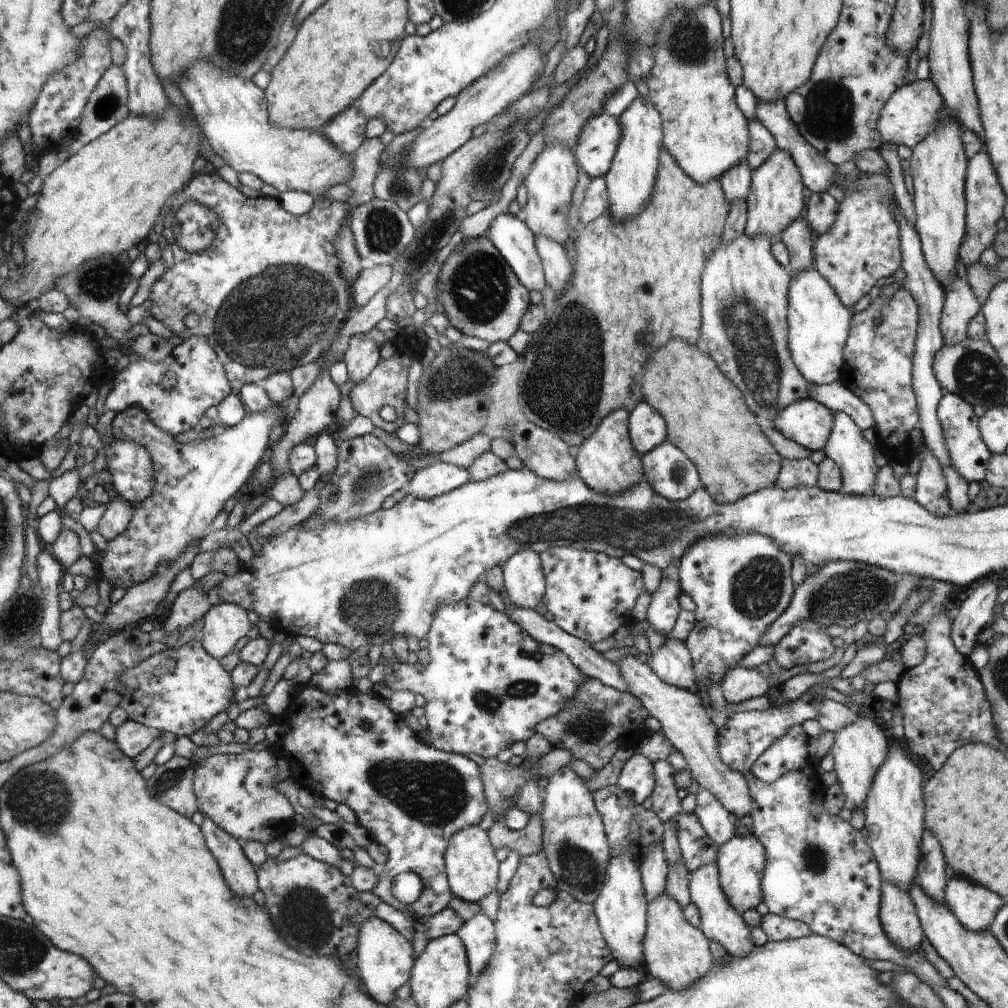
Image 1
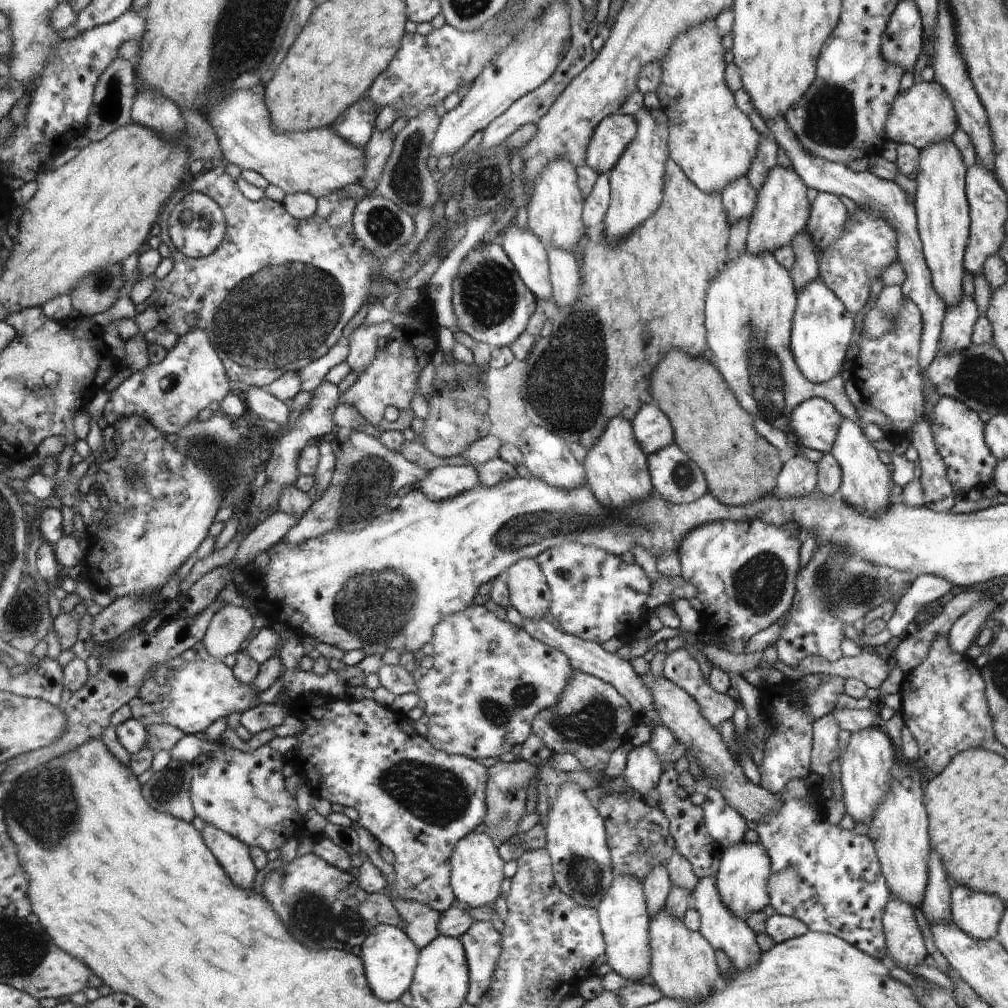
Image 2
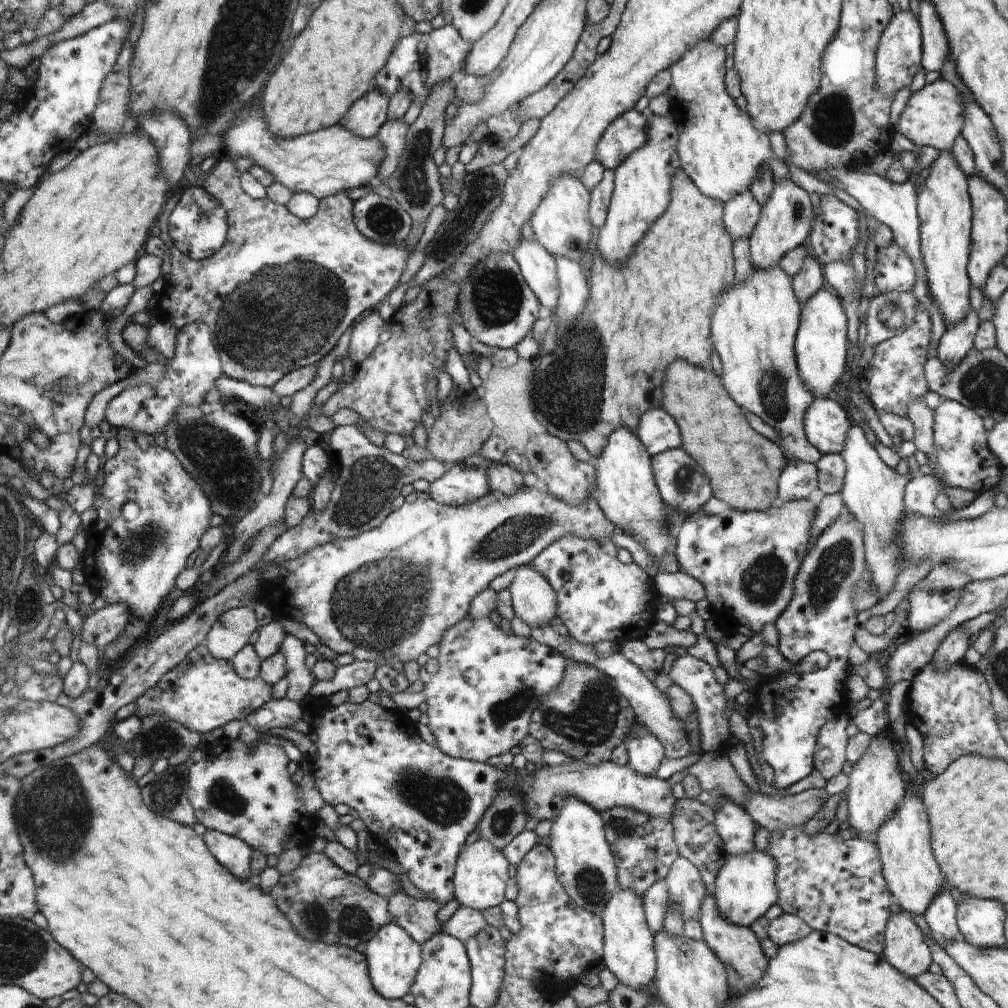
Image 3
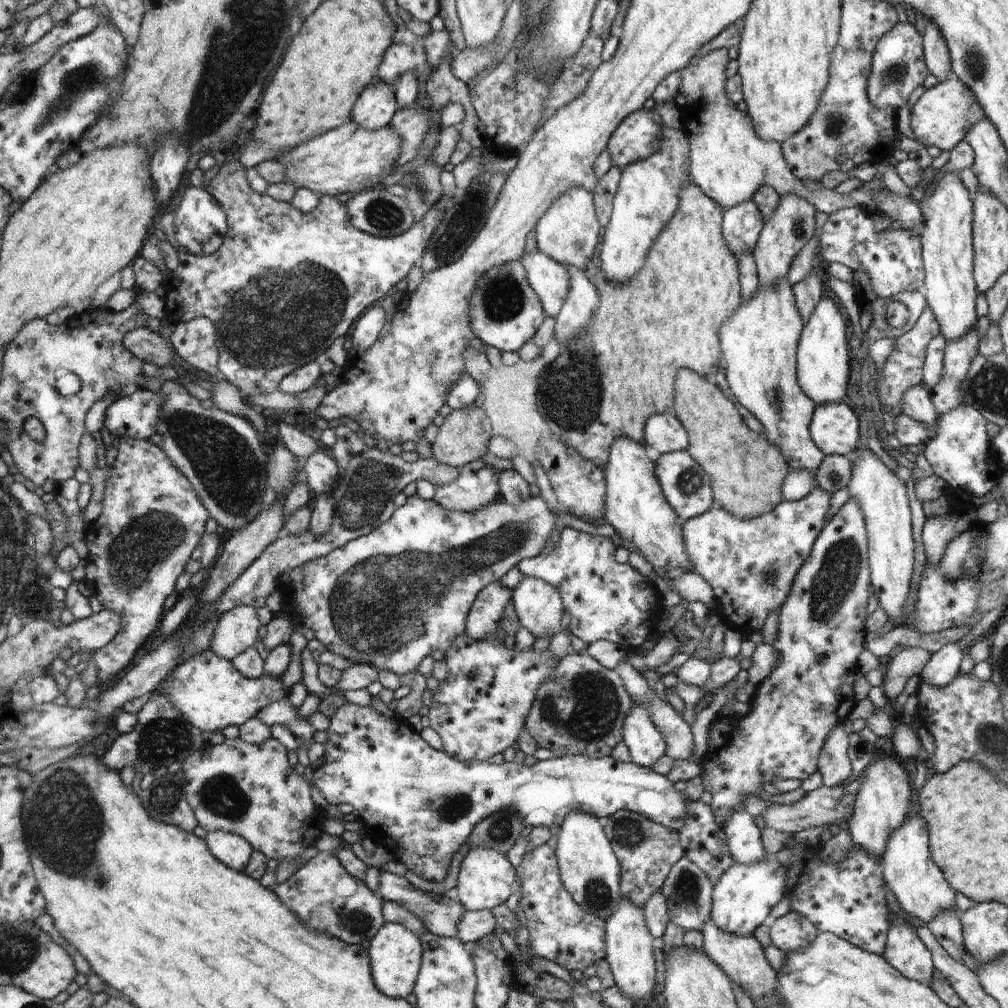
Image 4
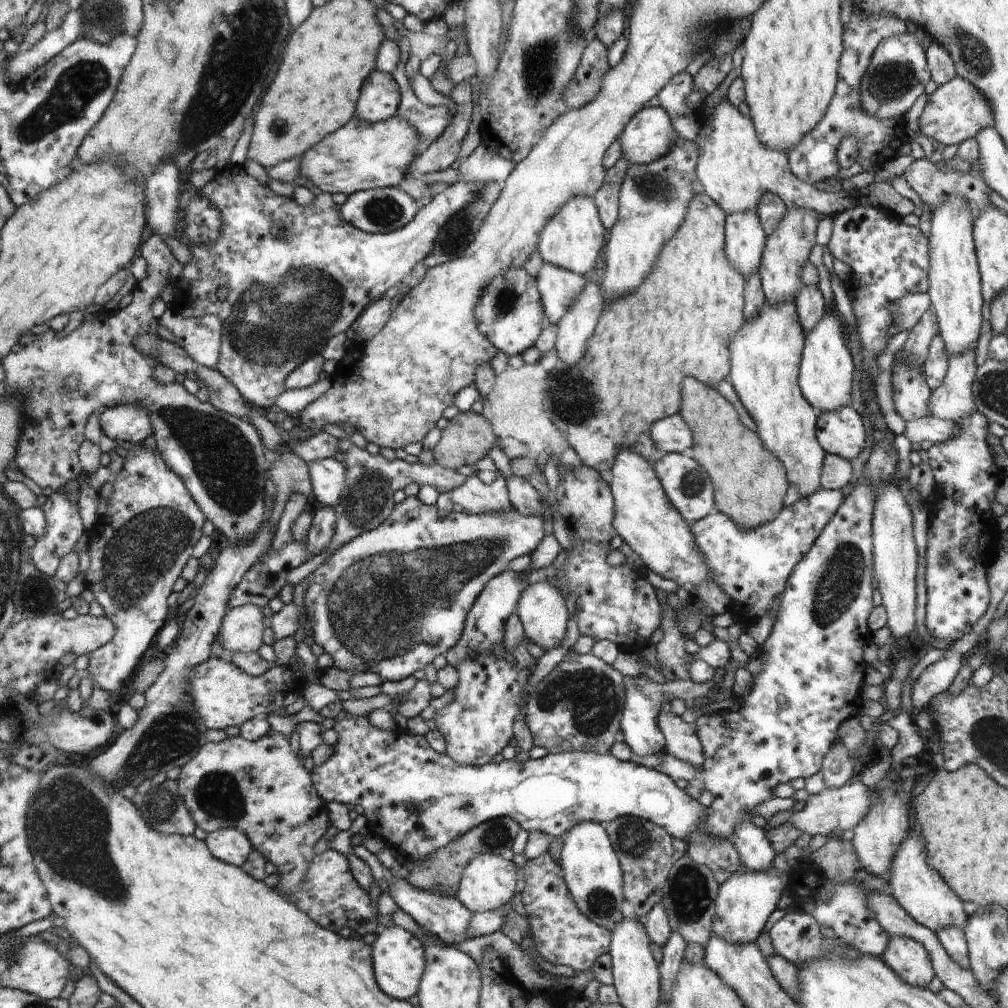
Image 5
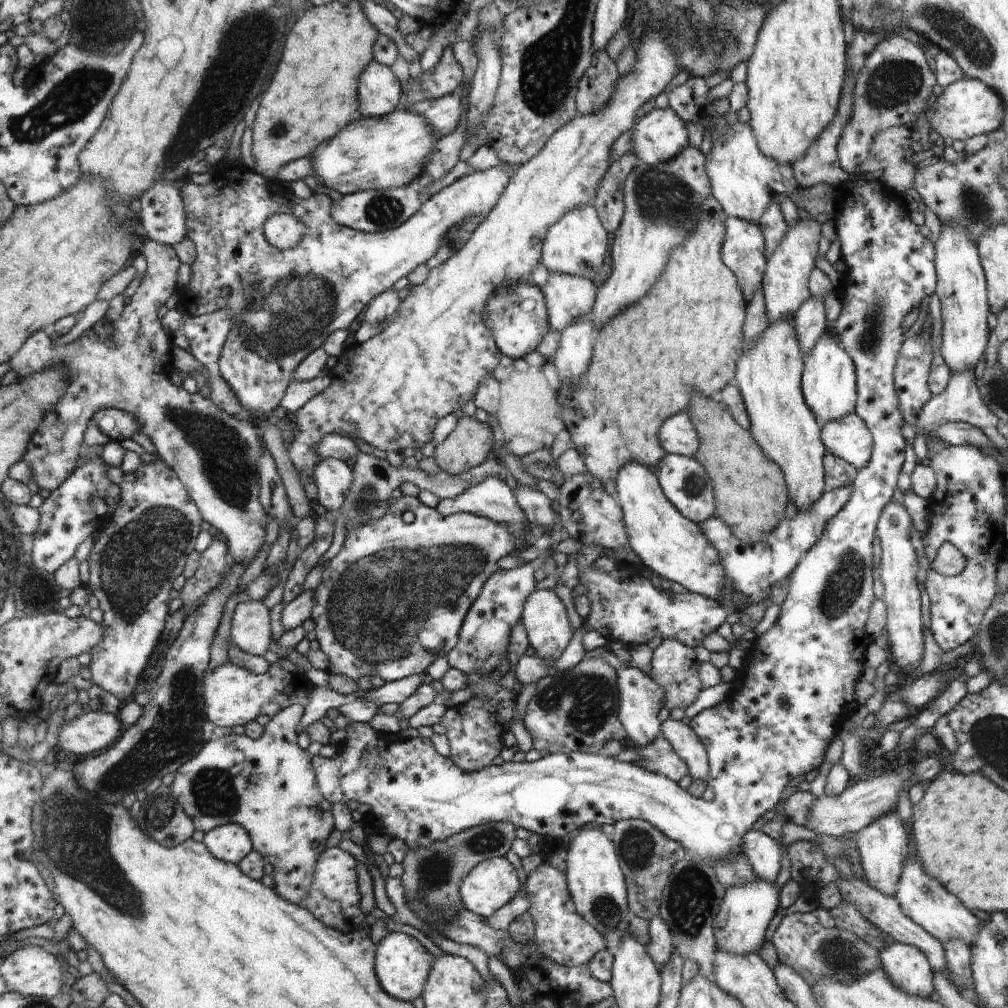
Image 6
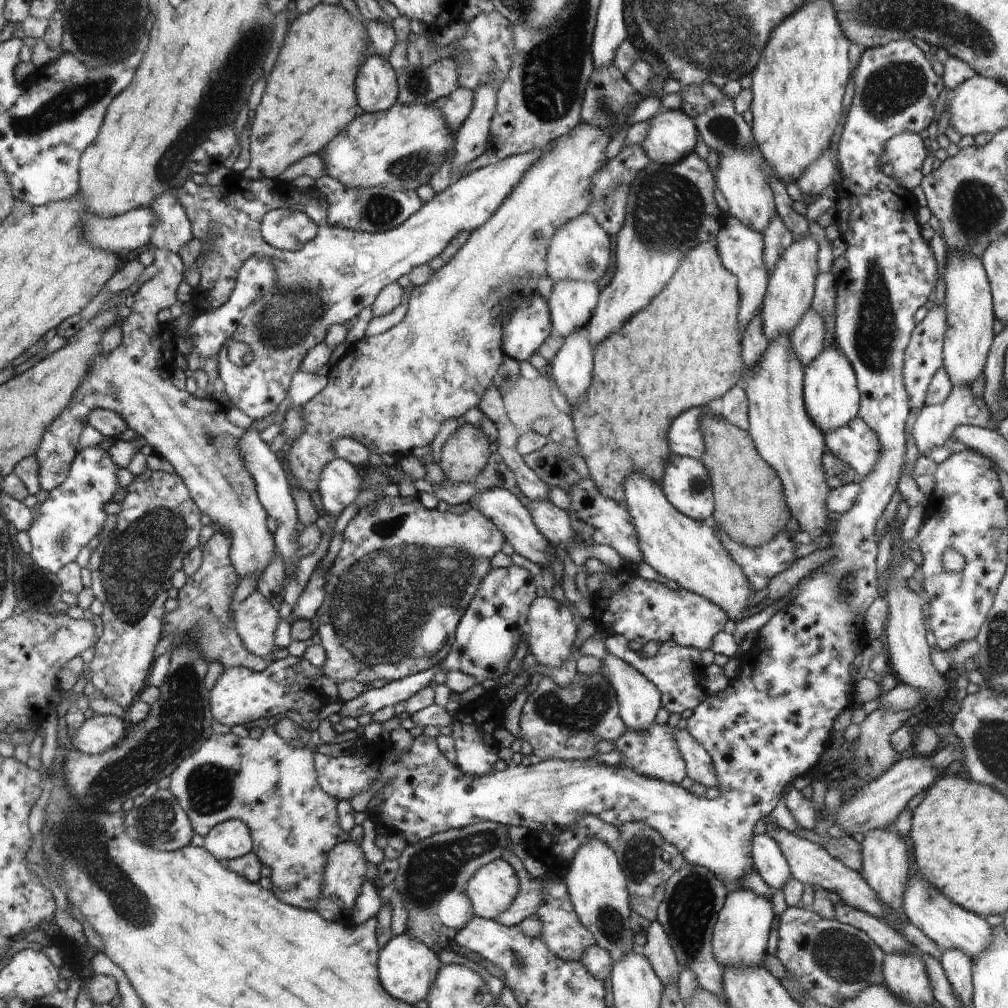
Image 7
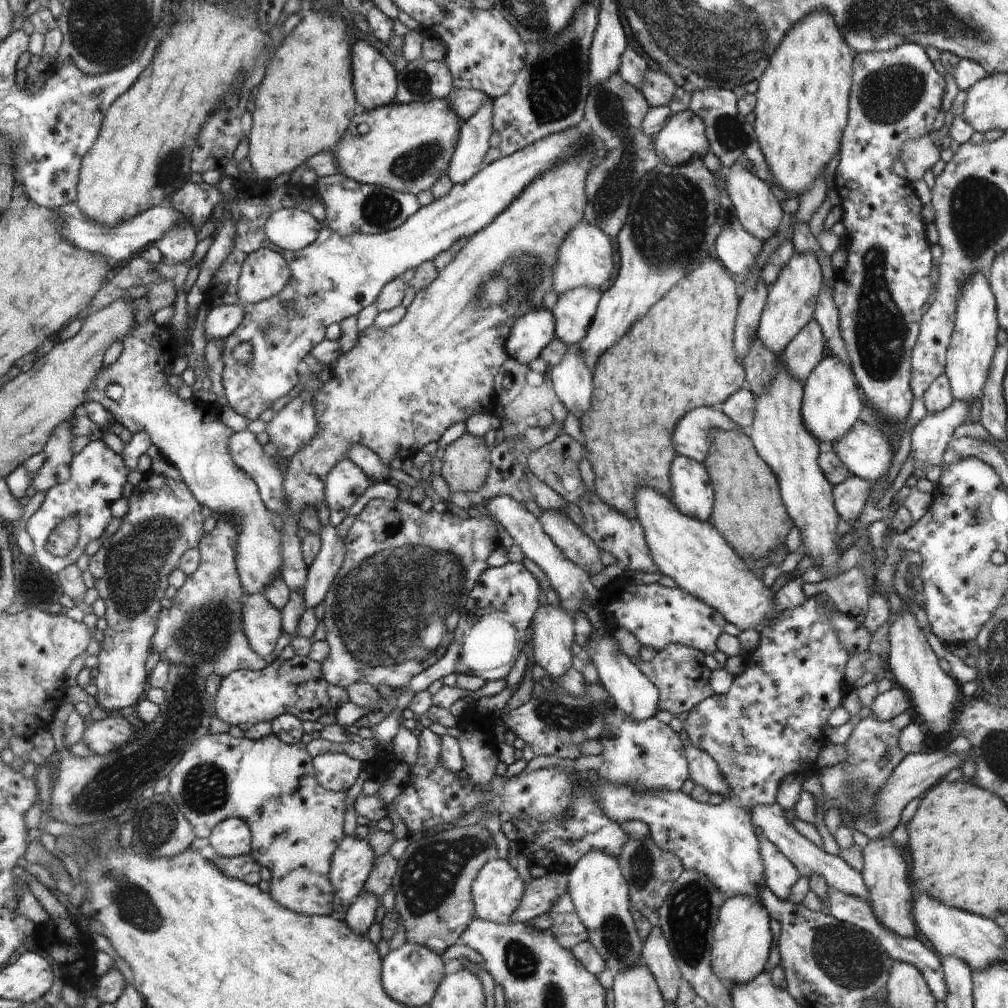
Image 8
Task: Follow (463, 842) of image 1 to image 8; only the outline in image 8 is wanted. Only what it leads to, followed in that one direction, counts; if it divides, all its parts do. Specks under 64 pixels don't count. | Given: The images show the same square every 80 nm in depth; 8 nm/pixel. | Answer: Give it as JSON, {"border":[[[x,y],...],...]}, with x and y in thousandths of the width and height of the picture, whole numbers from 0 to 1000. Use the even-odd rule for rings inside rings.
{"border":[[[488,851],[474,865],[467,878],[468,896],[470,897],[470,911],[476,911],[495,917],[505,917],[509,913],[510,905],[517,898],[521,888],[521,876],[512,861],[508,861],[502,853]]]}

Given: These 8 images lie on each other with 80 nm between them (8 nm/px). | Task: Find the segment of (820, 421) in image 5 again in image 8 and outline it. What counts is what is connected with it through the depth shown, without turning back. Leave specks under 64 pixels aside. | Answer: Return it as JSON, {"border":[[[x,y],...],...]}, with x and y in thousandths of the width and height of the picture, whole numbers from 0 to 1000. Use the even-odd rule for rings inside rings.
{"border":[[[853,417],[841,431],[825,438],[825,446],[846,472],[863,480],[879,472],[887,453],[883,438],[875,428]]]}

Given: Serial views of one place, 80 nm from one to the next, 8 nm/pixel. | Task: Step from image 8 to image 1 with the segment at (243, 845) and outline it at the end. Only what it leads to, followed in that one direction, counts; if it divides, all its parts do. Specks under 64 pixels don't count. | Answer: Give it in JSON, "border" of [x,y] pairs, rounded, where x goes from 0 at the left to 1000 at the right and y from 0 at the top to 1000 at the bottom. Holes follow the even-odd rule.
{"border":[[[202,811],[197,820],[203,828],[208,845],[218,857],[229,885],[239,890],[250,890],[258,878],[254,859],[244,849],[240,835],[228,829],[209,812]]]}

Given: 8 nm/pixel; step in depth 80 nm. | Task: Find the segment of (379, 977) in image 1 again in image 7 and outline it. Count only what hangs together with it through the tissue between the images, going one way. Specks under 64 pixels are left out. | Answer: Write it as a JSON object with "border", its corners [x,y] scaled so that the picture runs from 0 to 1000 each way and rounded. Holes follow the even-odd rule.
{"border":[[[403,926],[388,931],[380,939],[378,948],[375,948],[375,964],[378,964],[378,976],[382,978],[391,990],[404,996],[415,996],[426,988],[431,972],[439,956],[436,947],[431,945],[425,938],[417,933],[408,931]]]}

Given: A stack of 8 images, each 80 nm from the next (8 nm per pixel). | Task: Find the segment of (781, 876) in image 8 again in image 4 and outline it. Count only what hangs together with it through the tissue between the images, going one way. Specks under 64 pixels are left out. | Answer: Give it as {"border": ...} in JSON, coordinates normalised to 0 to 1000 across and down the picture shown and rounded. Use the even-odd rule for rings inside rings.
{"border":[[[733,803],[726,806],[724,812],[716,813],[716,823],[720,829],[722,845],[727,854],[734,857],[750,857],[762,850],[756,831],[755,823],[748,816],[747,807]]]}

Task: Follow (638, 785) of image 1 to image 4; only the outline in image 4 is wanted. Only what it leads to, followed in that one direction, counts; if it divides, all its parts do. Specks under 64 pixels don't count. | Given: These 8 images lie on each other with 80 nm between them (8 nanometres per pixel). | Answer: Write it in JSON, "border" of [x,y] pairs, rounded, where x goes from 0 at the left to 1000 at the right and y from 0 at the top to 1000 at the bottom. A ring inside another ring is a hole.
{"border":[[[632,698],[620,714],[619,738],[623,741],[626,757],[646,762],[661,747],[661,736],[645,714],[639,698]]]}

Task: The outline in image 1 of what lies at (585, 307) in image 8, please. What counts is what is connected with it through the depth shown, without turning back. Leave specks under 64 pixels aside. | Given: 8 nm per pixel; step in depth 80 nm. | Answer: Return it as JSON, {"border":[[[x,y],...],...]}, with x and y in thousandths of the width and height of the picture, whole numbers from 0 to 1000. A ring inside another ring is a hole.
{"border":[[[500,211],[487,220],[486,238],[526,288],[538,290],[543,278],[531,241],[532,232],[516,215]]]}

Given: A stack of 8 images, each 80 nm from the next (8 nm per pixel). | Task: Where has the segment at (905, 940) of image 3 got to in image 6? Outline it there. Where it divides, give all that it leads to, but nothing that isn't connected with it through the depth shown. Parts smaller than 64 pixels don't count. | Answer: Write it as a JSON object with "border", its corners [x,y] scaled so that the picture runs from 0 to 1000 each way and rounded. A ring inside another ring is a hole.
{"border":[[[883,934],[873,944],[874,960],[885,976],[902,986],[922,990],[927,982],[927,964],[909,938]]]}

